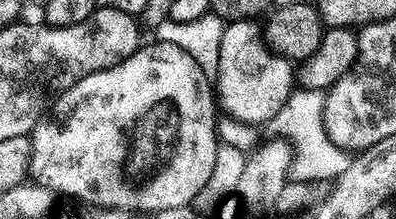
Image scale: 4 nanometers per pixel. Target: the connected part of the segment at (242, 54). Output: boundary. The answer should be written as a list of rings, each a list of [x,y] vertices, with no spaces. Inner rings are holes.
[[[255,20],[228,21],[218,47],[214,93],[218,105],[244,125],[263,126],[278,114],[294,90],[293,62],[269,49],[261,26]]]

